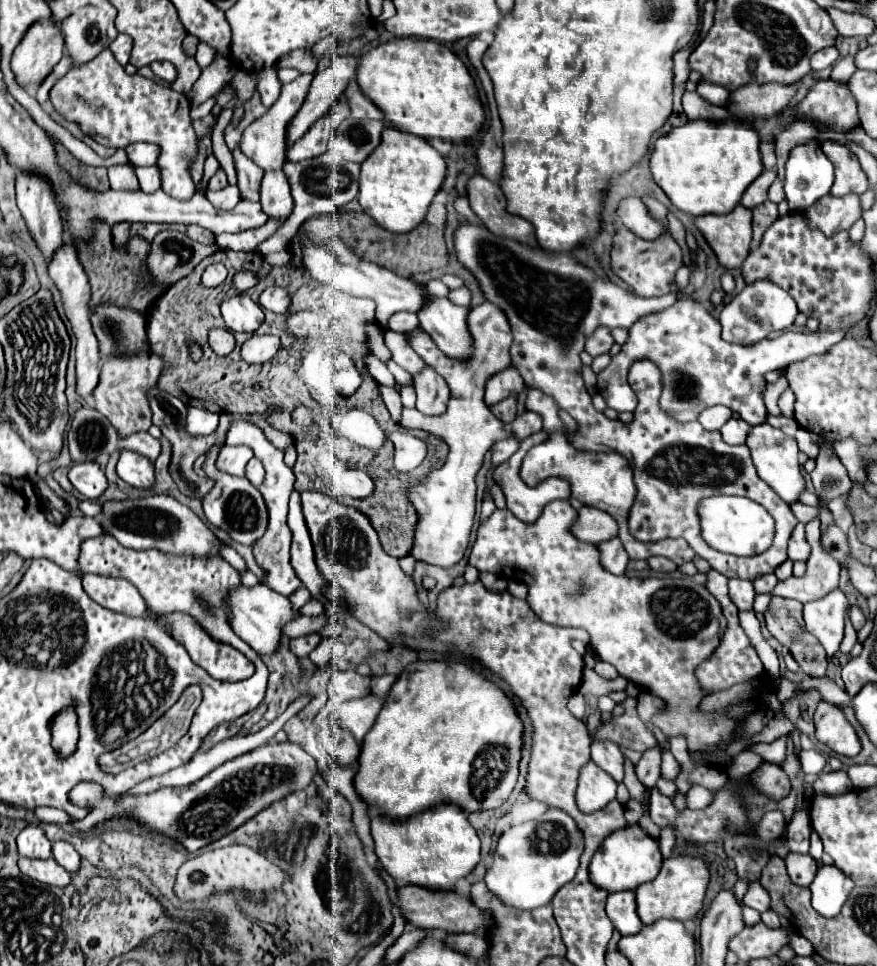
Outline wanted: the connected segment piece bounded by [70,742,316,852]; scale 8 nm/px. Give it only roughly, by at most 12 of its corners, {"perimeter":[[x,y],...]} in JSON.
{"perimeter":[[266,744],[190,786],[104,798],[80,784],[86,832],[126,816],[188,852],[306,788],[316,762]]}

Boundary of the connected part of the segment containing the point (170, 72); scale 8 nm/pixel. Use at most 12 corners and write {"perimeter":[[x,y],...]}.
{"perimeter":[[156,60],[150,64],[158,78],[172,82],[176,68],[168,61]]}

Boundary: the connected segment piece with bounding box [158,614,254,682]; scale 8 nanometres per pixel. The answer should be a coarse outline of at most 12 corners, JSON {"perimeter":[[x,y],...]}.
{"perimeter":[[192,616],[158,622],[192,662],[222,682],[240,682],[254,664],[214,640]]}

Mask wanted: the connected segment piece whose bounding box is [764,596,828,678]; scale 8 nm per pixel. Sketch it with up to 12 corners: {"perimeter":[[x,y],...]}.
{"perimeter":[[770,600],[770,634],[790,650],[800,670],[822,678],[828,654],[804,630],[800,602]]}

